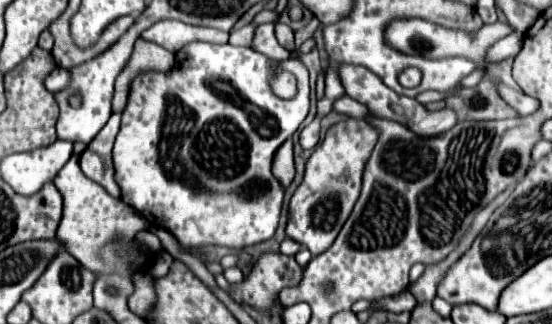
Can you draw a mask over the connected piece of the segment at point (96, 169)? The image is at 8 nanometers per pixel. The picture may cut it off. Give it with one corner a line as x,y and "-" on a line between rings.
114,112
106,126
96,134
96,138
88,144
88,148
80,156
80,168
82,172
104,186
114,198
120,198
120,188
114,180
114,162
112,162
112,146
114,138
120,128
122,112

